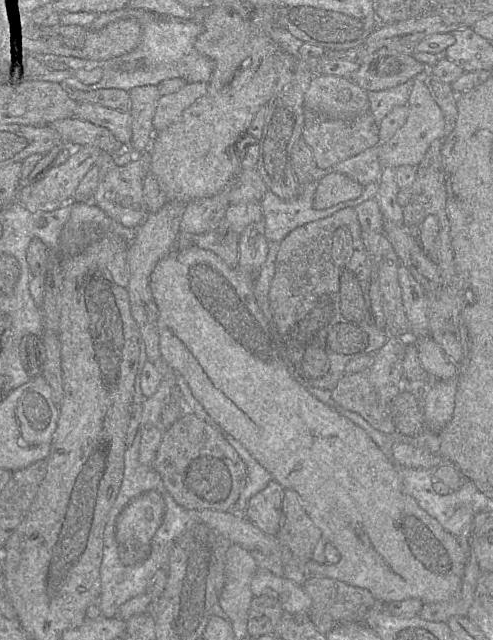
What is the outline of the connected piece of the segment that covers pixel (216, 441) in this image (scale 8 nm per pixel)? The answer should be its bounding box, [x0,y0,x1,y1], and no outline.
[152,414,247,512]

